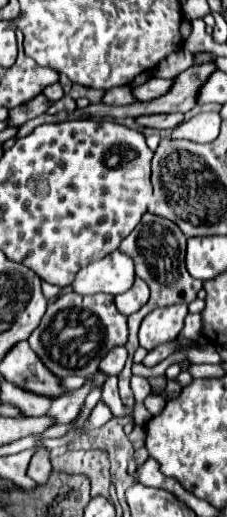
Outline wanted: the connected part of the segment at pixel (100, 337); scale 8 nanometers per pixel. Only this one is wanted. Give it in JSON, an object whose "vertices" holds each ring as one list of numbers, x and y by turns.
{"vertices":[[65,290,65,294,57,296,55,302,49,302,39,328,29,336,29,346,55,376,87,378,97,370,99,362,111,348,123,346,125,328,127,318,117,310,115,296,79,296,73,290]]}

